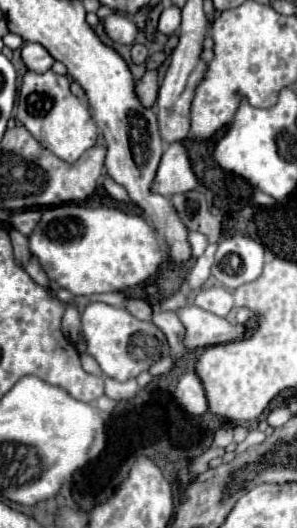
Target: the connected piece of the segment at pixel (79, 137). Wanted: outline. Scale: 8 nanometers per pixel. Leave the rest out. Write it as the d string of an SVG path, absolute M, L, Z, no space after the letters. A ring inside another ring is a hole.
M28 71L22 79L22 87L18 93L18 109L16 119L34 135L34 139L50 149L56 157L74 163L84 151L92 149L98 139L98 129L90 117L90 111L84 101L70 93L70 81L64 75L56 75L46 71L36 75Z

